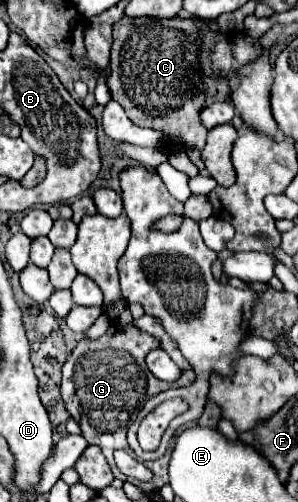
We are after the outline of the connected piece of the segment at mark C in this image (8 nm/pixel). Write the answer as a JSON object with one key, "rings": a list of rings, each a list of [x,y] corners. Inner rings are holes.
{"rings":[[[122,17],[120,23],[114,27],[114,43],[110,53],[110,77],[108,77],[108,89],[112,99],[116,99],[122,107],[128,119],[140,127],[152,127],[156,131],[162,131],[162,151],[172,153],[174,149],[202,149],[206,141],[208,129],[200,123],[200,111],[206,103],[206,87],[204,87],[204,75],[200,67],[200,37],[202,27],[206,27],[204,19],[130,19]]]}

